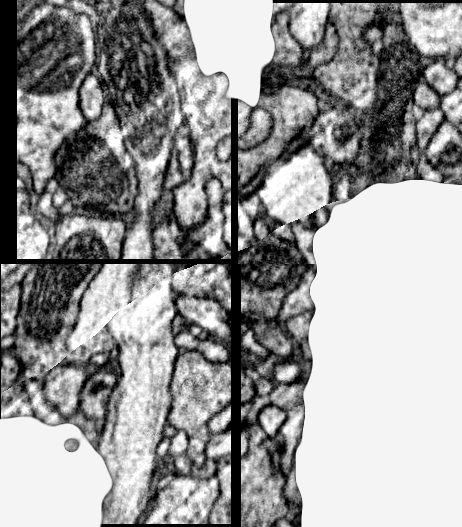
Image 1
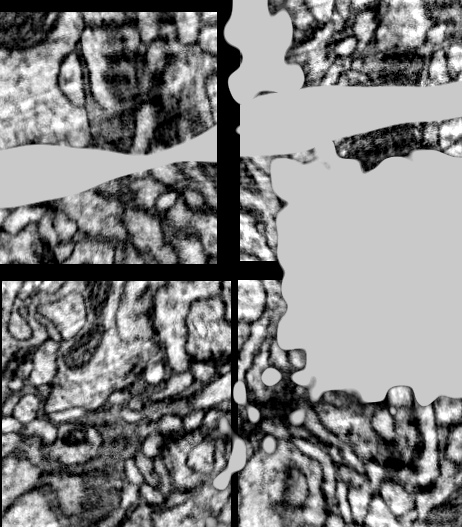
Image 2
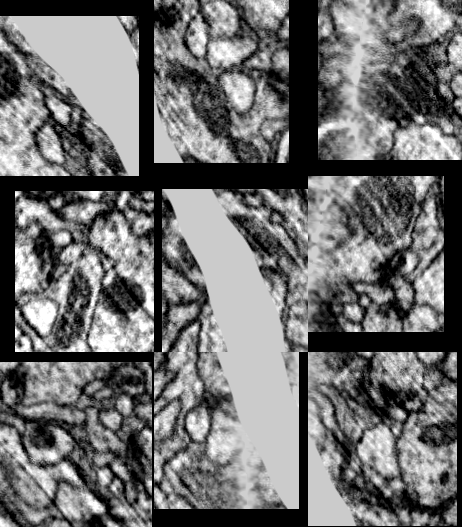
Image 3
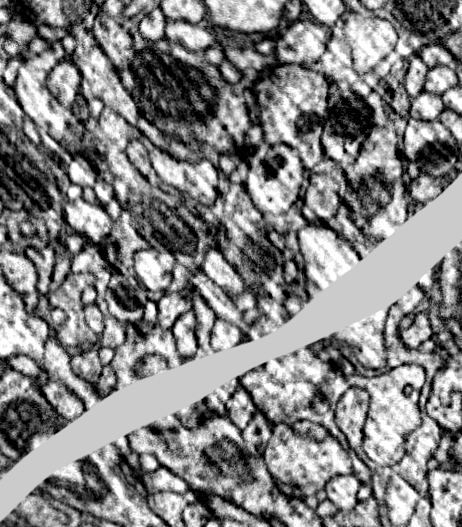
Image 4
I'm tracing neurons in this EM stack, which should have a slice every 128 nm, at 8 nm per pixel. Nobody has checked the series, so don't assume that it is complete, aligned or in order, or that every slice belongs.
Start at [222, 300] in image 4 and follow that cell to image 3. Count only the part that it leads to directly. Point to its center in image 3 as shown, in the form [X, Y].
[133, 318]

